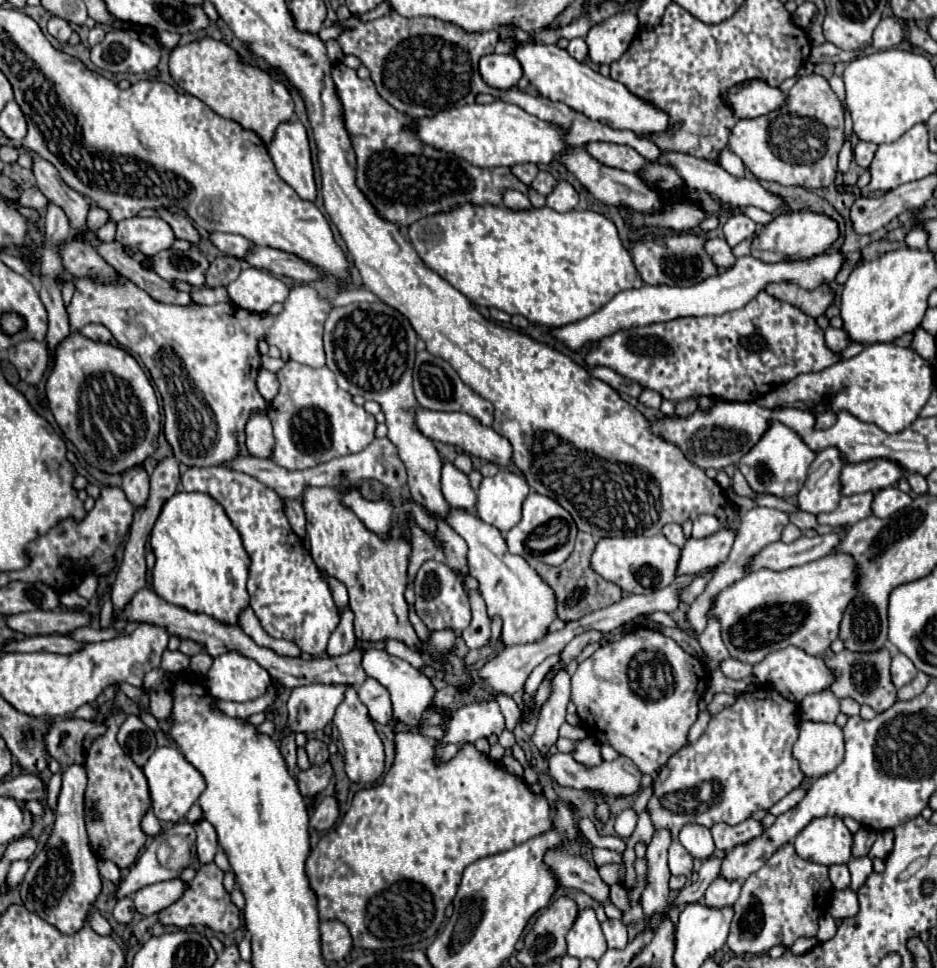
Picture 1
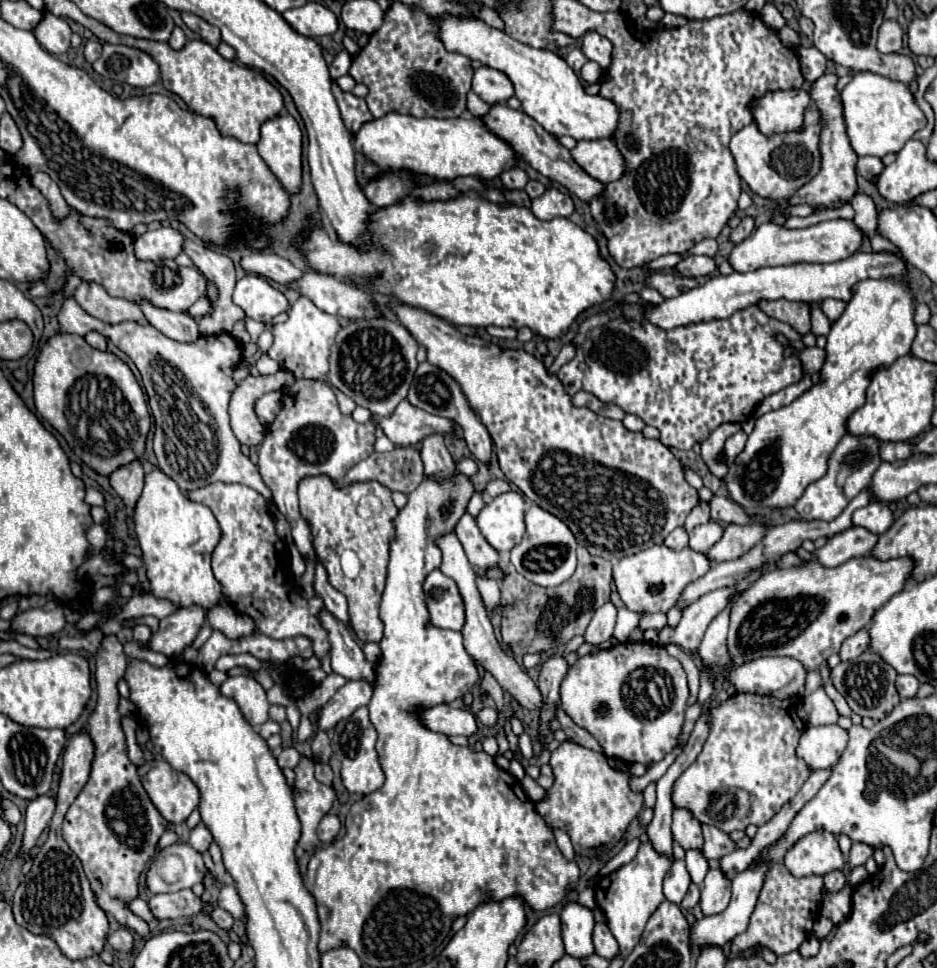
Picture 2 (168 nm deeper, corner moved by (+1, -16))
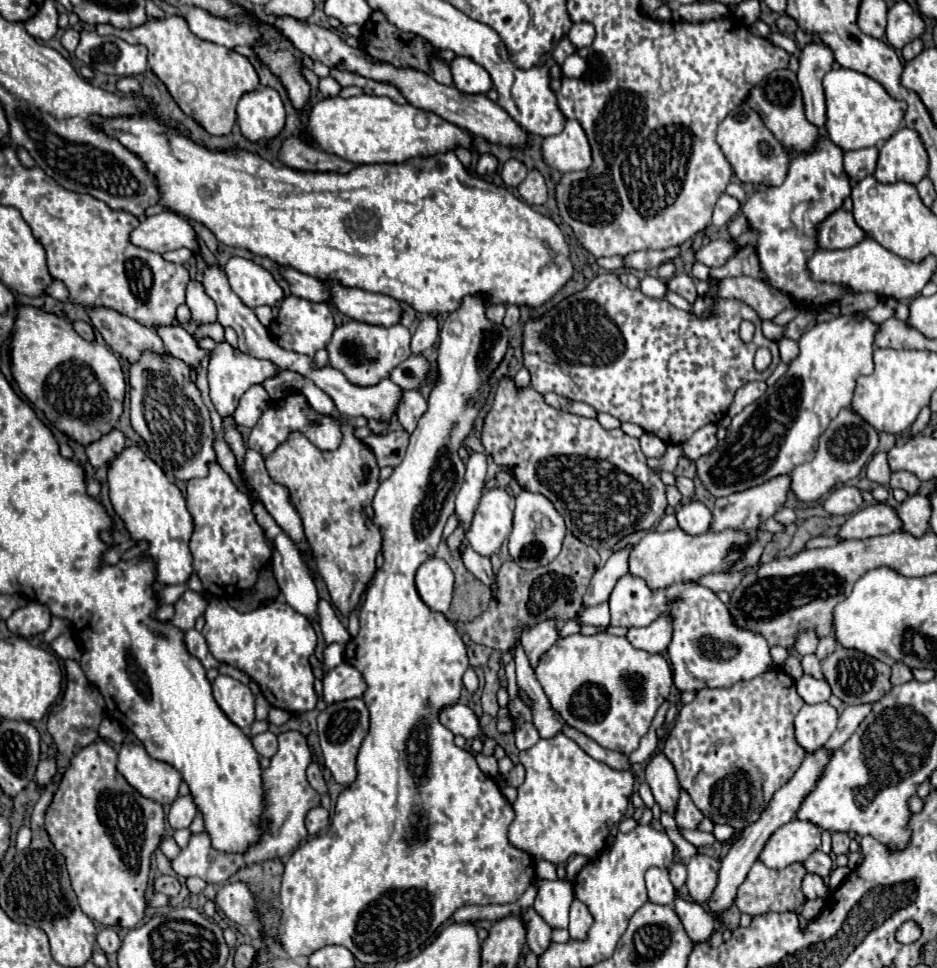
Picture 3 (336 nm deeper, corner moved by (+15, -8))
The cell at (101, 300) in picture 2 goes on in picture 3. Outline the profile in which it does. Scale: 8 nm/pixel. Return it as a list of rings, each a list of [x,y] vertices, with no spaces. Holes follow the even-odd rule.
[[[86,308],[92,318],[92,326],[102,334],[104,342],[128,362],[138,362],[144,352],[154,352],[166,356],[164,342],[156,332],[120,316],[110,308]]]

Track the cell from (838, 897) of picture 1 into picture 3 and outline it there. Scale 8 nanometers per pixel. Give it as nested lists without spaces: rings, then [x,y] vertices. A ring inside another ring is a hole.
[[[806,874],[802,880],[802,892],[808,900],[816,900],[816,898],[826,898],[828,896],[828,886],[824,884],[824,880],[816,874]]]

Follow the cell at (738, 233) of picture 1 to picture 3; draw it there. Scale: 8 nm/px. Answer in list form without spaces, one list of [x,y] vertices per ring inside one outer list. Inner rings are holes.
[[[722,194],[714,206],[714,216],[712,216],[712,224],[714,226],[726,226],[740,210],[740,202],[728,194]]]

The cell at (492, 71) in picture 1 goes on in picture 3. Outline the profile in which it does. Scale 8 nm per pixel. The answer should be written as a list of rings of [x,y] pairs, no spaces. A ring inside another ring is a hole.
[[[456,56],[450,62],[454,86],[466,94],[486,94],[492,88],[492,80],[488,72],[466,56]]]

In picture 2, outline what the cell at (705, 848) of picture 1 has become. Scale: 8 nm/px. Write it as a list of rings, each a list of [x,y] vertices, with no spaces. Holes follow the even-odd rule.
[[[674,810],[672,834],[674,834],[674,840],[684,850],[698,850],[698,852],[702,852],[702,848],[704,848],[702,826],[690,816],[690,812],[686,812],[686,810]]]

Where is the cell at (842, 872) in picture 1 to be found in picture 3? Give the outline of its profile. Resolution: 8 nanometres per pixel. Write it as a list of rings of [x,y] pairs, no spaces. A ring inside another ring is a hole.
[[[816,850],[812,852],[806,860],[804,860],[804,868],[812,874],[818,874],[822,876],[824,880],[830,876],[830,870],[832,870],[832,860],[828,854],[824,854],[822,850]]]

